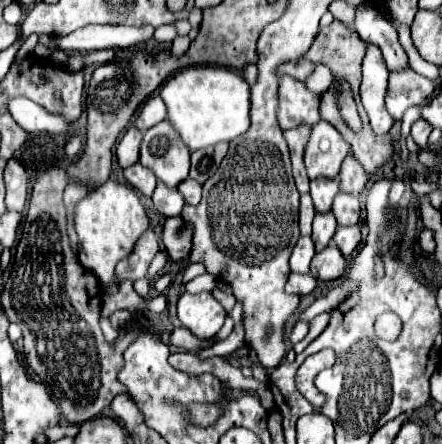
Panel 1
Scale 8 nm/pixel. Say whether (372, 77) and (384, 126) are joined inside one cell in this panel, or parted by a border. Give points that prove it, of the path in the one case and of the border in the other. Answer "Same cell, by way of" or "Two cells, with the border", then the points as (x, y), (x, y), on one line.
Same cell, by way of (374, 102)

